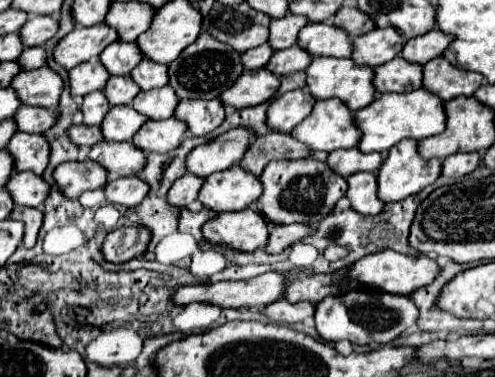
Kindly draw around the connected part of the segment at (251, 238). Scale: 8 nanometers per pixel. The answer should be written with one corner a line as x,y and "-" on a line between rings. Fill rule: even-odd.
253,208
217,214
203,224
203,238
239,252
253,252
267,242
267,222

